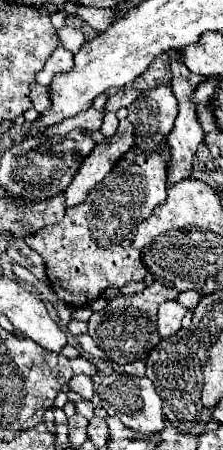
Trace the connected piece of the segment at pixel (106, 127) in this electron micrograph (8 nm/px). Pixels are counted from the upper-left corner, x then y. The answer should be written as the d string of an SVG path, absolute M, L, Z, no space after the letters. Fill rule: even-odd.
M104 111L100 133L102 133L104 137L112 137L112 135L116 133L116 129L118 129L118 119L116 119L116 115L110 113L110 111Z

